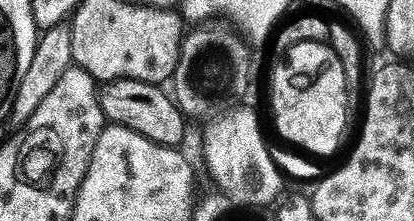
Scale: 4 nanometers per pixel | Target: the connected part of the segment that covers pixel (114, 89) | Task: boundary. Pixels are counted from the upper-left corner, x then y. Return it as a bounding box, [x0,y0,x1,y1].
[100,80,186,149]

